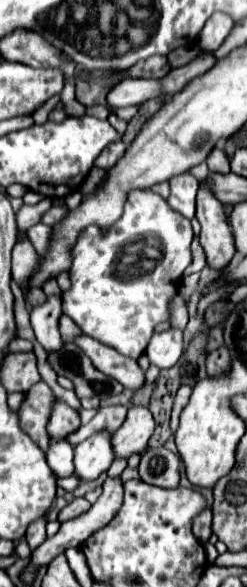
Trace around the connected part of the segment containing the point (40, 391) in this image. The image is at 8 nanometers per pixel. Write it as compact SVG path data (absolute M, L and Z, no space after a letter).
M38 382L32 386L32 390L26 392L26 400L22 402L18 414L20 414L20 426L22 430L46 452L50 436L44 432L44 422L48 420L48 406L52 406L52 390L46 382Z

